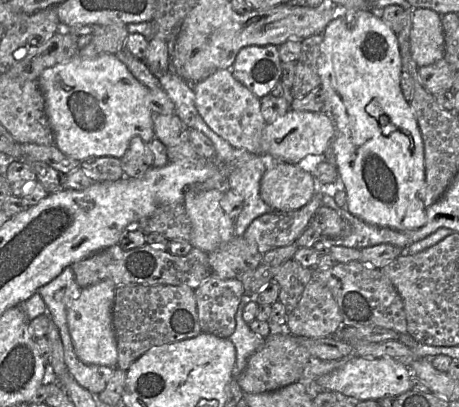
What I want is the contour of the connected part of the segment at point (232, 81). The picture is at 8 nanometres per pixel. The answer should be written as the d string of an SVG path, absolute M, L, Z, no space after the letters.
M220 69L193 84L195 106L206 124L238 149L263 155L263 133L267 125L261 112L261 99L240 83L231 69Z

